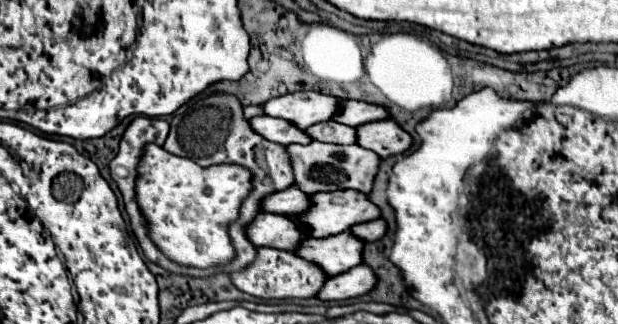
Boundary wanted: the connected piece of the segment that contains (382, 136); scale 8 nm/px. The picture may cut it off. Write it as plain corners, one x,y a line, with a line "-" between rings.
393,119
359,125
357,131
359,131
357,143
363,145
365,149
375,151
381,159
405,153
413,143
413,137

